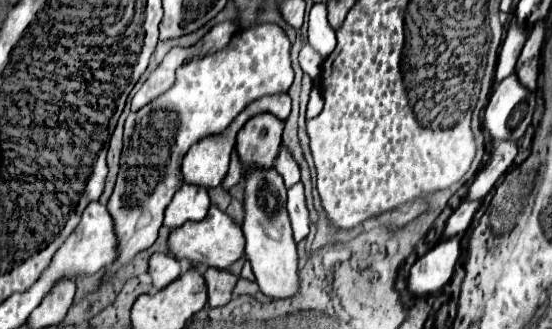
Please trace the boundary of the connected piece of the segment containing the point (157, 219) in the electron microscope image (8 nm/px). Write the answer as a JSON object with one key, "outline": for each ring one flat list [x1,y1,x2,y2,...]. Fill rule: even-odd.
{"outline":[[263,23,249,29,243,29,235,33,229,41,229,45,223,51,217,51,213,55,205,55,205,59,193,59,179,67,175,85,157,97,155,101,147,103,139,111,131,111,125,121,125,135,123,135,123,153,121,153,121,167,115,181,115,189,111,193,111,199,107,203,107,209,115,223,115,235,117,235,117,259,111,263,111,267,103,275,103,283,107,283,121,267,125,267,139,251,149,249,159,233,159,227,163,225,163,211,169,205,175,191,183,185,181,177,181,159,187,153,187,149,203,139,205,135,213,135,223,131,247,103,253,99,259,99,263,95,281,93,287,91,293,83,293,67,289,59,291,41,277,23]]}

